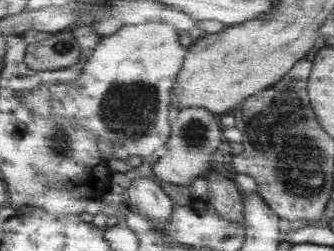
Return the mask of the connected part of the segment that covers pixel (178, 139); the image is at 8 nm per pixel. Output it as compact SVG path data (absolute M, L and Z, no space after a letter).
M187 108L187 110L171 110L171 124L173 134L165 146L165 156L153 158L151 172L157 176L157 180L175 184L175 186L187 186L205 182L209 174L213 174L211 162L215 162L215 154L219 152L223 138L223 126L219 122L219 116L215 116L207 108Z

